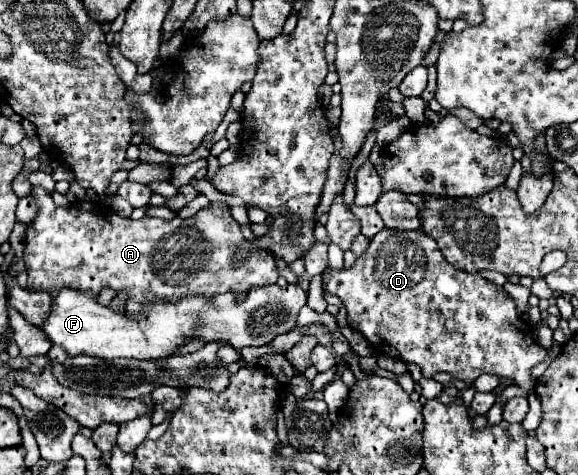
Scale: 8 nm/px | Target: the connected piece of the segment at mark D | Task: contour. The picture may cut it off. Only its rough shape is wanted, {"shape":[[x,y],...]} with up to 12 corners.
{"shape":[[383,228],[325,290],[373,354],[533,390],[515,302],[421,230]]}

